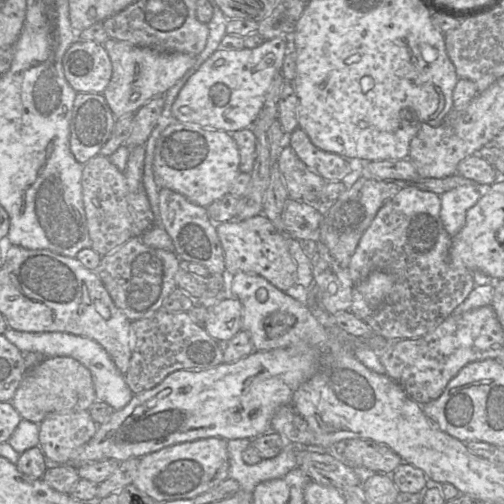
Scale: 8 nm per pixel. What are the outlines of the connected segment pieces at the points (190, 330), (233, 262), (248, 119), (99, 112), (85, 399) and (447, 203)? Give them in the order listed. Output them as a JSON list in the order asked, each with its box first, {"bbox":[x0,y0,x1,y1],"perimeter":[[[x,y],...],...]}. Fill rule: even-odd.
[{"bbox":[125,312,223,394],"perimeter":[[[187,312],[154,314],[131,323],[132,356],[125,373],[125,381],[133,394],[149,390],[177,370],[198,372],[223,363],[223,350],[219,341],[195,324]]]},{"bbox":[215,213,297,294],"perimeter":[[[261,213],[245,220],[230,220],[215,224],[224,251],[227,273],[232,276],[240,272],[257,274],[288,294],[288,290],[296,281],[297,266],[290,255],[286,238],[268,217]]]},{"bbox":[171,37,288,132],"perimeter":[[[288,37],[268,39],[255,48],[218,48],[180,90],[171,107],[173,117],[226,132],[250,127],[259,116],[271,81],[282,69]]]},{"bbox":[70,92,116,164],"perimeter":[[[78,92],[76,94],[70,120],[70,150],[80,164],[98,155],[109,140],[116,118],[102,93]]]},{"bbox":[10,356,96,424],"perimeter":[[[56,356],[26,370],[10,403],[23,419],[39,424],[50,414],[86,411],[96,400],[90,370],[72,357]]]},{"bbox":[440,185,486,237],"perimeter":[[[465,185],[440,195],[440,217],[445,230],[451,237],[464,227],[467,211],[482,197],[484,188],[486,187]]]}]

